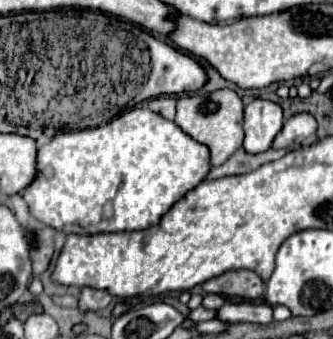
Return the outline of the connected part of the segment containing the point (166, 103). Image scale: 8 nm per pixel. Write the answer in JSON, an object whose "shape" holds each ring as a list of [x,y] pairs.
{"shape":[[[159,96],[159,98],[153,98],[147,102],[149,110],[161,114],[163,118],[167,120],[173,120],[175,118],[175,98],[173,96]]]}

